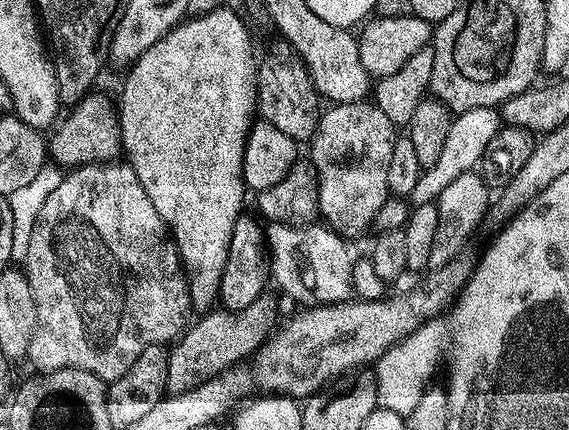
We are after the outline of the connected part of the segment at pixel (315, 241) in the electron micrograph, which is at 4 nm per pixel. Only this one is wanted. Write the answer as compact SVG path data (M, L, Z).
M268 223L266 242L270 250L270 275L286 294L300 305L322 307L326 303L342 303L352 295L353 252L348 252L345 236L336 234L327 225L287 227L284 223Z

